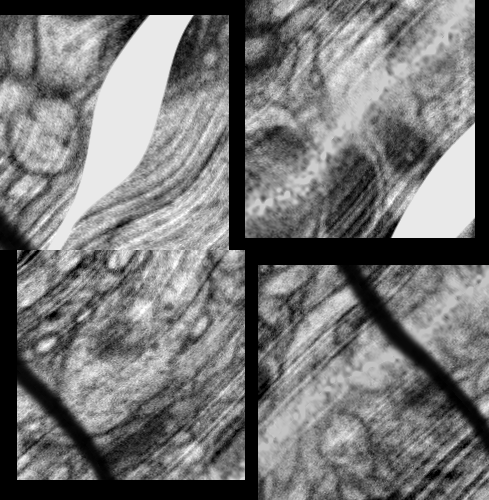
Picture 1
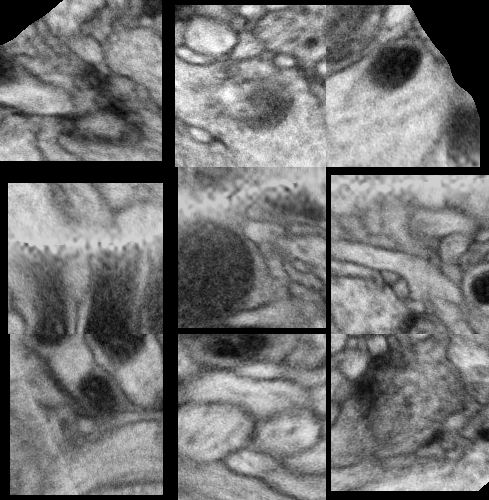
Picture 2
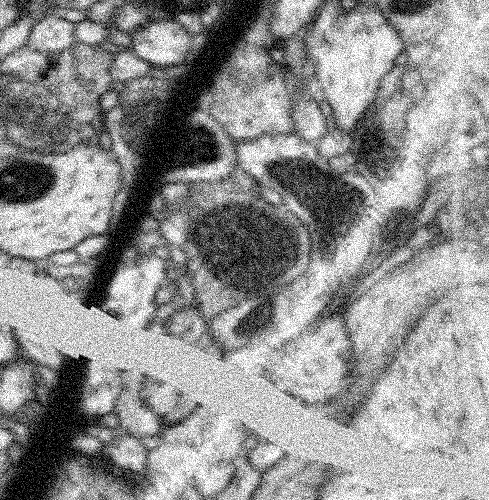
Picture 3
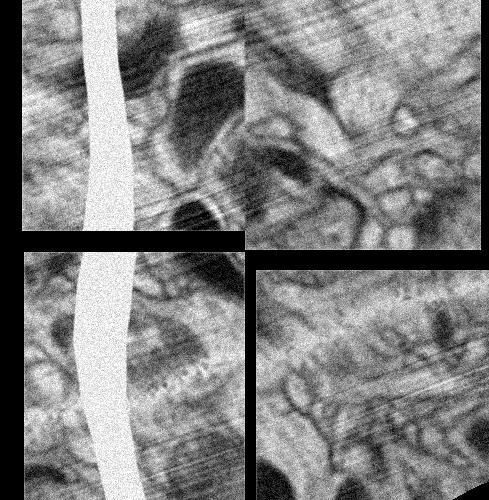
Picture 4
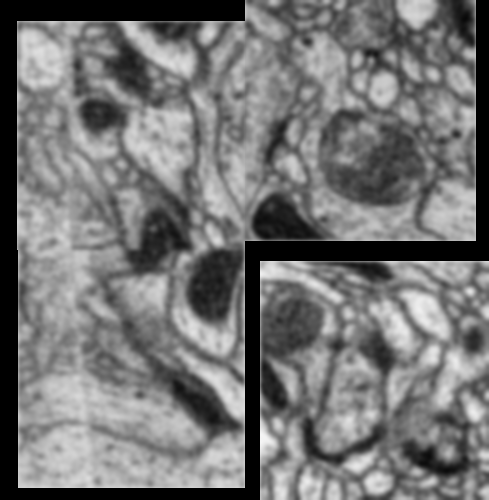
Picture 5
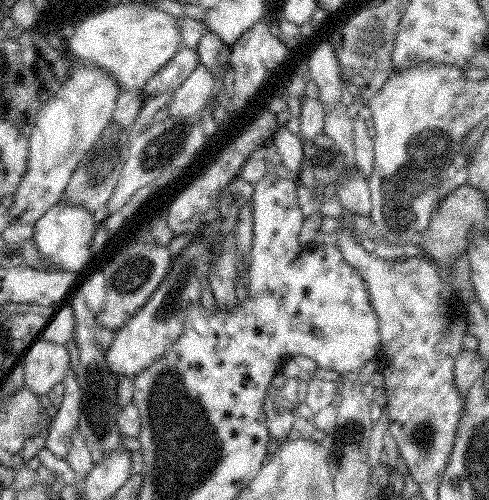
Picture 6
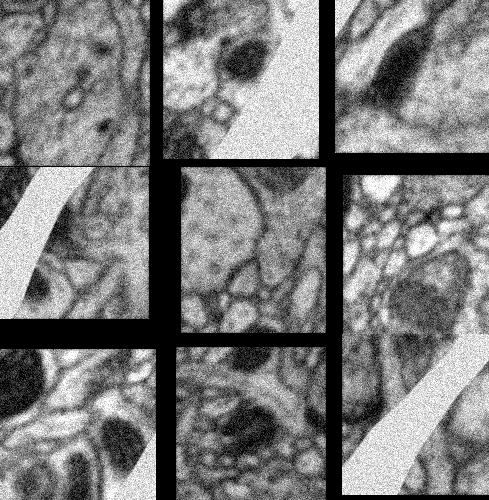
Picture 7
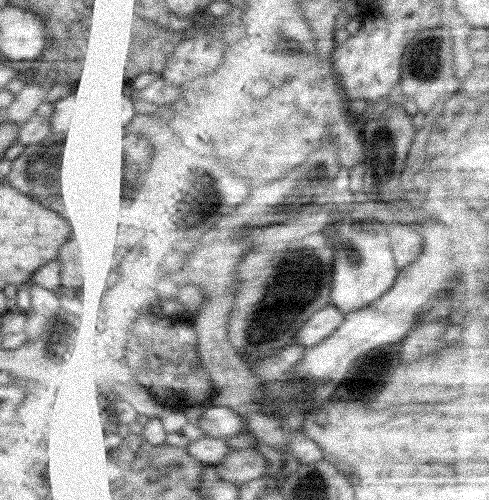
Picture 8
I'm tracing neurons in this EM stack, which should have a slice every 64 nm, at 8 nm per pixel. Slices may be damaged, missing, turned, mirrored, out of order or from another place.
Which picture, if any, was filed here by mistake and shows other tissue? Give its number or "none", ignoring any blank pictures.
6

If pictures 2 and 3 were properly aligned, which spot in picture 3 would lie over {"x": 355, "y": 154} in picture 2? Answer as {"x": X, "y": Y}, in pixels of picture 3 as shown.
{"x": 80, "y": 228}

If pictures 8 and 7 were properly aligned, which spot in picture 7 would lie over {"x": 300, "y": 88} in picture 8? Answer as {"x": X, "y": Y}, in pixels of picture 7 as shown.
{"x": 106, "y": 96}

